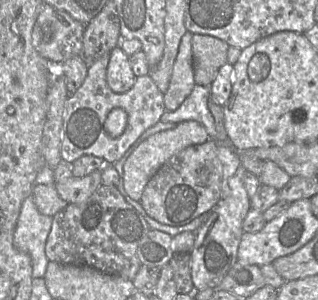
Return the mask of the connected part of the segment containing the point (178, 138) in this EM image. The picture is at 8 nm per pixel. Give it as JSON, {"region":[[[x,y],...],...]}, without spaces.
{"region":[[[193,120],[177,123],[172,129],[149,136],[135,148],[124,163],[123,186],[126,193],[132,199],[139,201],[148,181],[167,160],[181,150],[192,145],[202,144],[209,138],[204,126]]]}

